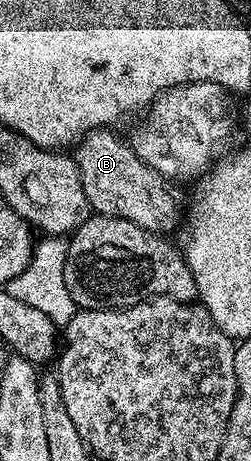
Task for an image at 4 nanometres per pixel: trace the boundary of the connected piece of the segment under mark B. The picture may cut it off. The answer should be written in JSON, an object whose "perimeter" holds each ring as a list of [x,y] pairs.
{"perimeter":[[[110,128],[94,129],[74,146],[73,156],[81,171],[87,204],[98,216],[129,219],[151,233],[171,235],[175,220],[181,217],[172,182],[146,165],[124,138],[122,141]]]}

